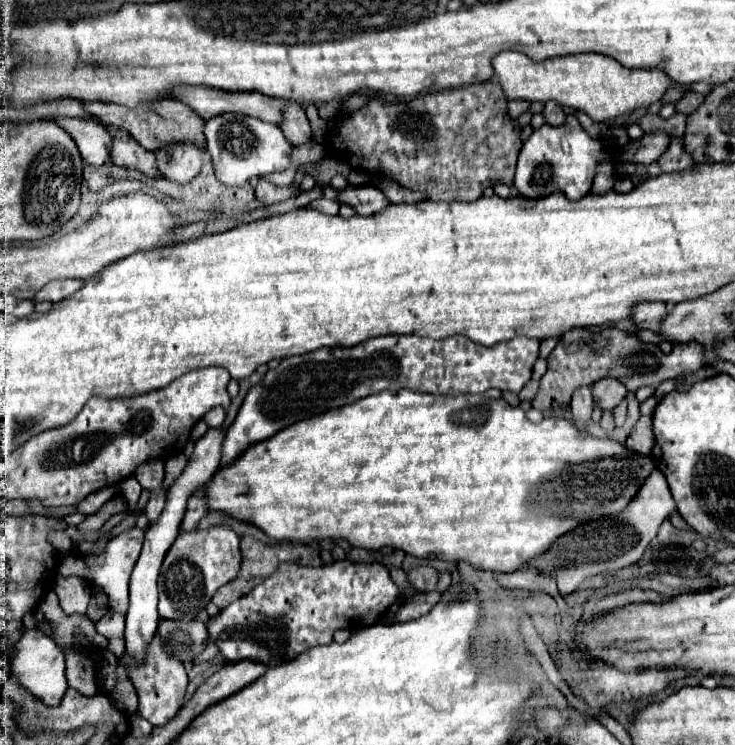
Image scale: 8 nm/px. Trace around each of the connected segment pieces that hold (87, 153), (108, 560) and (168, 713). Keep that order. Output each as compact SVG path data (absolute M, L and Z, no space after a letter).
M56 119L56 123L72 135L84 161L90 165L104 165L110 161L112 137L104 125L92 119Z
M134 527L134 529L128 529L128 531L120 533L118 537L110 539L110 541L108 541L108 547L104 549L104 553L84 557L84 561L86 561L86 565L88 565L88 575L86 575L86 581L90 583L90 587L92 587L92 583L94 583L94 587L96 587L96 589L100 589L100 591L104 591L104 593L106 593L106 597L108 597L108 605L110 605L110 609L112 609L112 611L120 611L120 613L128 611L128 579L130 579L132 567L136 565L136 559L138 559L138 555L140 555L142 541L144 541L144 531Z
M154 635L152 643L148 643L148 651L144 653L144 663L140 663L140 667L136 667L136 663L132 663L132 659L128 659L128 651L124 651L120 655L120 663L124 663L126 671L128 671L128 679L132 681L140 705L138 705L138 713L152 721L152 725L164 725L168 723L178 709L184 703L184 693L186 693L186 685L188 685L188 677L184 671L184 665L180 663L180 659L176 659L174 655L168 655L164 651L164 645L160 643L160 637Z

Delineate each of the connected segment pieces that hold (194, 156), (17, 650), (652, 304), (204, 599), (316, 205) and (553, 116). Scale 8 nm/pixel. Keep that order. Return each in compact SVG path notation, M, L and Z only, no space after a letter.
M186 143L166 145L156 151L158 169L162 169L164 177L174 183L180 185L190 183L200 173L202 153L204 149L196 145L186 145Z
M26 629L22 633L10 657L10 675L20 683L22 689L40 699L44 705L56 707L68 689L64 669L64 653L50 637L46 637L40 629Z
M646 301L634 307L634 323L640 329L650 329L650 331L660 331L664 315L668 315L670 307L662 301Z
M210 527L204 531L190 531L180 533L174 545L168 549L160 579L158 579L158 591L160 591L160 603L158 613L162 619L174 619L174 621L192 621L196 619L198 611L202 611L212 595L228 581L232 581L240 571L242 555L238 537L230 527Z
M322 197L322 199L312 201L308 207L310 207L310 209L316 209L316 211L320 211L320 213L326 213L326 215L338 215L338 207L340 207L340 203Z
M548 101L548 103L546 103L542 115L546 117L546 123L550 123L550 125L562 125L564 119L566 119L566 113L564 113L562 107L560 107L558 103L554 103L554 101Z

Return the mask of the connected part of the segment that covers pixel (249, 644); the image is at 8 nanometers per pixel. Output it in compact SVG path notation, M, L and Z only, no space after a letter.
M334 561L330 565L322 565L322 567L304 567L304 565L298 565L298 563L280 563L280 567L260 583L260 587L254 587L248 595L232 601L226 609L222 609L216 617L210 617L208 623L206 623L206 629L208 629L208 635L210 639L218 645L218 649L224 653L226 661L240 661L240 659L252 659L252 661L258 661L258 663L264 663L264 665L280 665L280 663L286 663L294 657L298 657L300 653L304 653L306 649L310 647L316 647L316 645L328 645L332 643L332 633L336 629L350 629L350 631L356 631L356 629L362 629L362 627L368 627L368 625L374 625L382 619L382 615L390 609L390 605L400 597L400 591L398 587L394 585L394 581L390 579L390 573L384 565L380 563L370 563L370 565L362 565L362 563L354 563L354 561Z

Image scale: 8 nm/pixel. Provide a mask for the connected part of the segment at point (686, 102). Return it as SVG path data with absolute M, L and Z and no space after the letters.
M688 91L678 103L676 103L676 113L682 113L682 115L690 115L700 103L704 101L704 95L702 93L694 93L694 91Z

